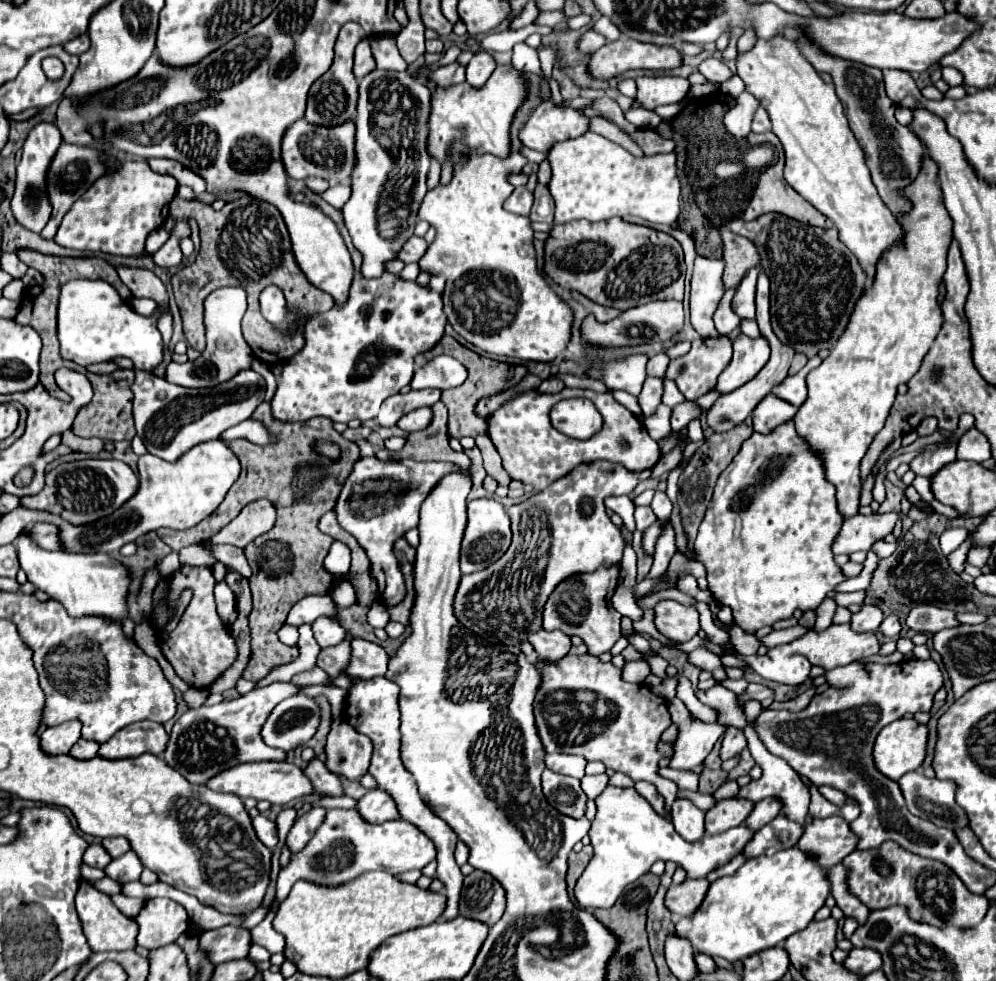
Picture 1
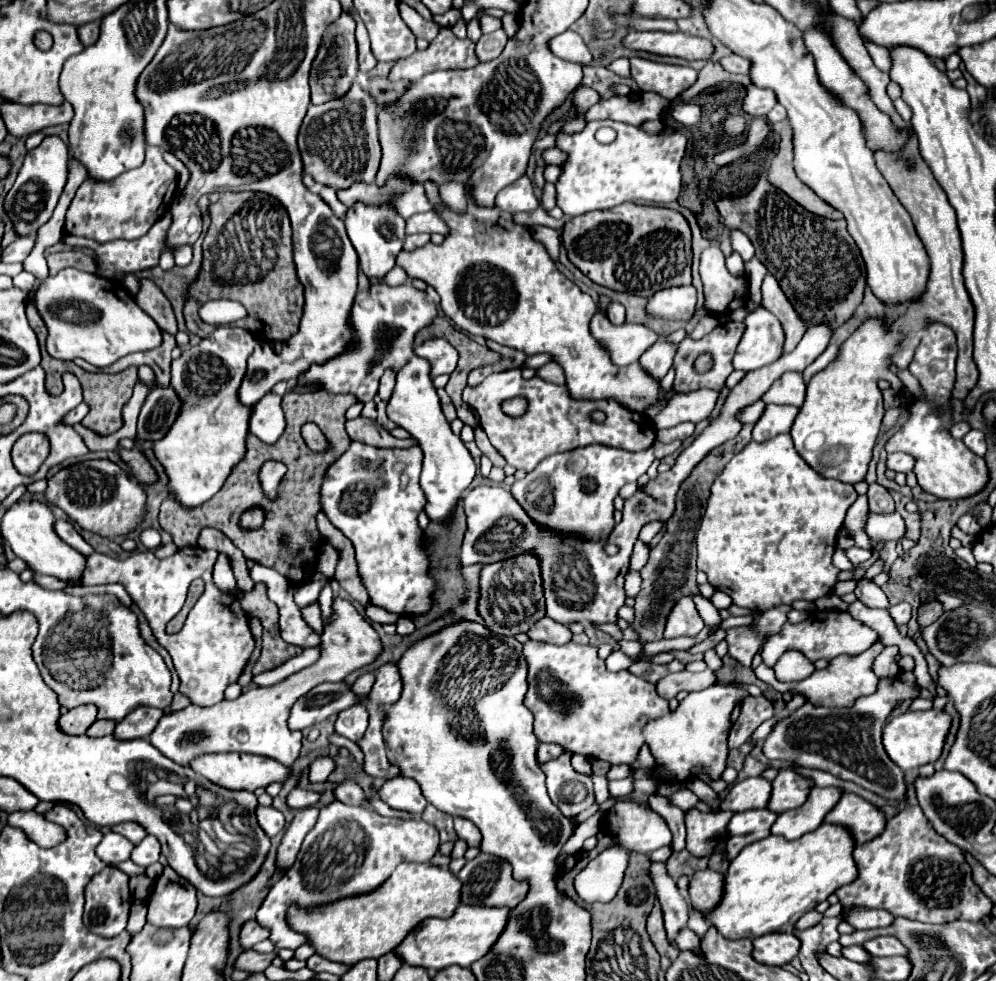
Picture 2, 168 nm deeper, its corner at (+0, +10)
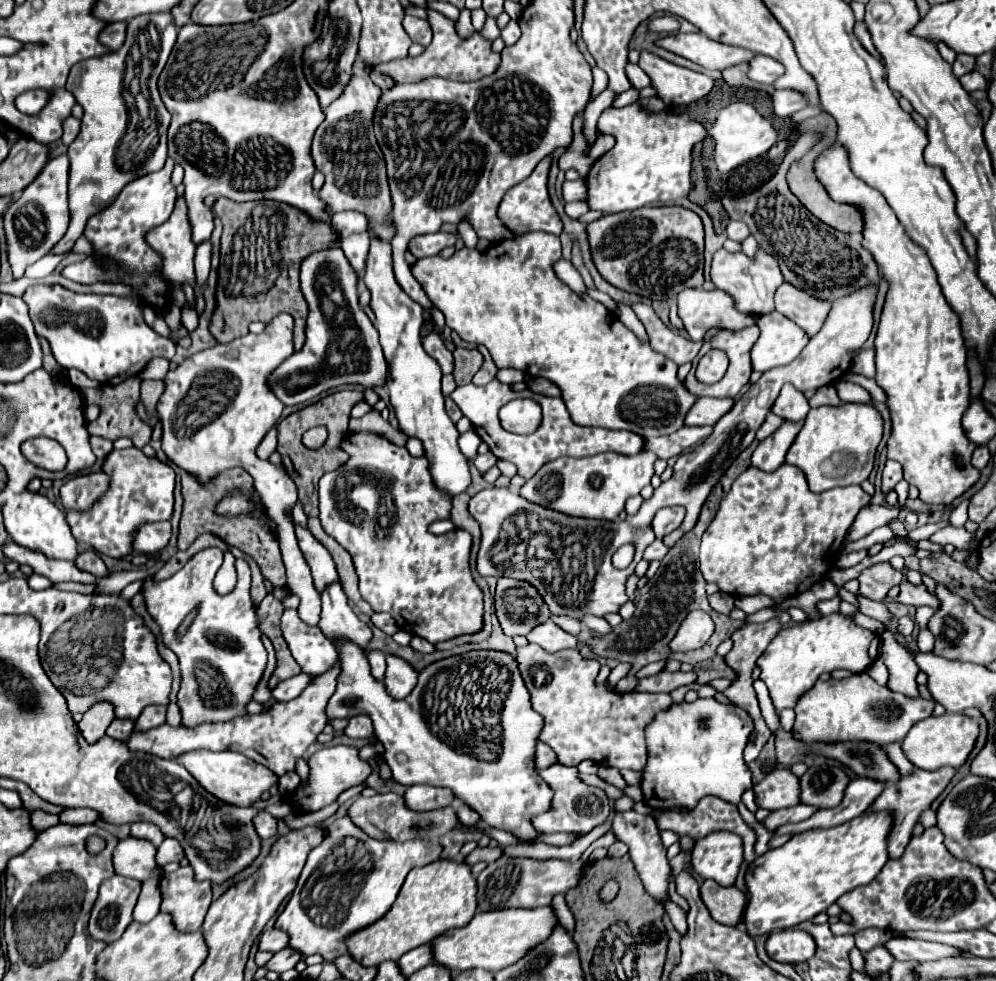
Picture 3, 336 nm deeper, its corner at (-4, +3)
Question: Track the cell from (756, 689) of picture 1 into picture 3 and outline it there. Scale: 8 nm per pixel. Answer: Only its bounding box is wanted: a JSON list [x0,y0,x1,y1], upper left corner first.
[642,697,754,811]

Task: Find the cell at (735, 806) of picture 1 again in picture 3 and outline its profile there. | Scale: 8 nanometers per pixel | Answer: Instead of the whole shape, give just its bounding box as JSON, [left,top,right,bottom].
[754,769,800,811]

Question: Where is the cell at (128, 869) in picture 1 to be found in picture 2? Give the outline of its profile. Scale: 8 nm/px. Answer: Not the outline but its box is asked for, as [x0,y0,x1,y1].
[130,836,160,866]

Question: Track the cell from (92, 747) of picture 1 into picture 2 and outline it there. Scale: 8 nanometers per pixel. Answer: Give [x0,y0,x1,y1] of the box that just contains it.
[86,720,116,738]

